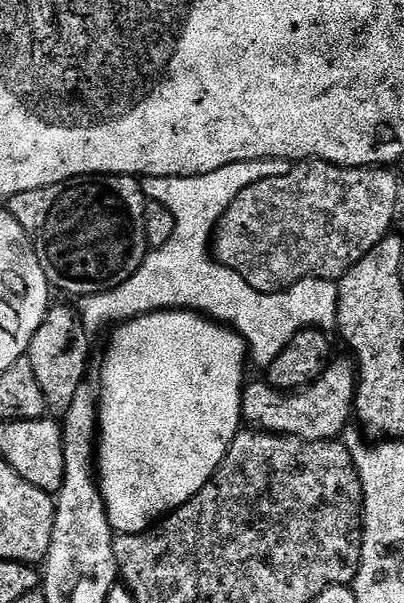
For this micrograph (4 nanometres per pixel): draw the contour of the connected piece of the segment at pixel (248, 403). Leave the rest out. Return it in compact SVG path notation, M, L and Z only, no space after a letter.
M333 360L327 371L306 389L281 392L267 380L249 380L242 397L243 420L253 429L281 433L283 437L297 437L303 441L337 440L349 428L348 420L353 420L356 404L358 369L348 361Z

